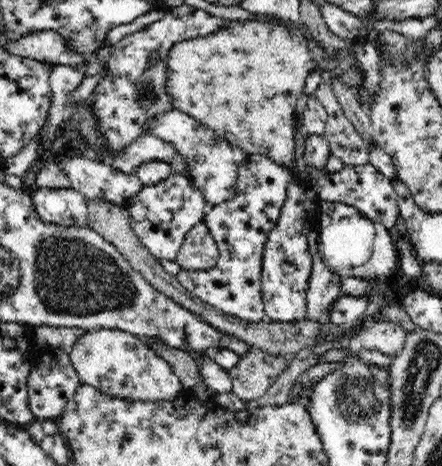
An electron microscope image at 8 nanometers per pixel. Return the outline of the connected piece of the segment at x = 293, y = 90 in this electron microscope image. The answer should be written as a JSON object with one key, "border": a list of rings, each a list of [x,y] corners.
{"border":[[[251,19],[247,23],[229,21],[227,29],[181,41],[171,47],[167,59],[165,91],[173,97],[175,109],[187,113],[201,125],[207,125],[207,129],[213,129],[217,133],[217,137],[231,141],[231,145],[237,145],[247,155],[261,153],[263,157],[269,157],[269,161],[295,171],[295,167],[299,165],[295,155],[295,103],[301,97],[303,87],[307,85],[309,73],[317,71],[315,61],[321,61],[323,69],[327,69],[335,77],[341,77],[355,91],[363,87],[363,75],[359,73],[359,65],[355,65],[357,61],[353,59],[351,51],[347,51],[341,59],[329,61],[327,55],[317,47],[315,39],[309,49],[299,31],[289,33],[279,23],[265,23],[265,19]]]}

